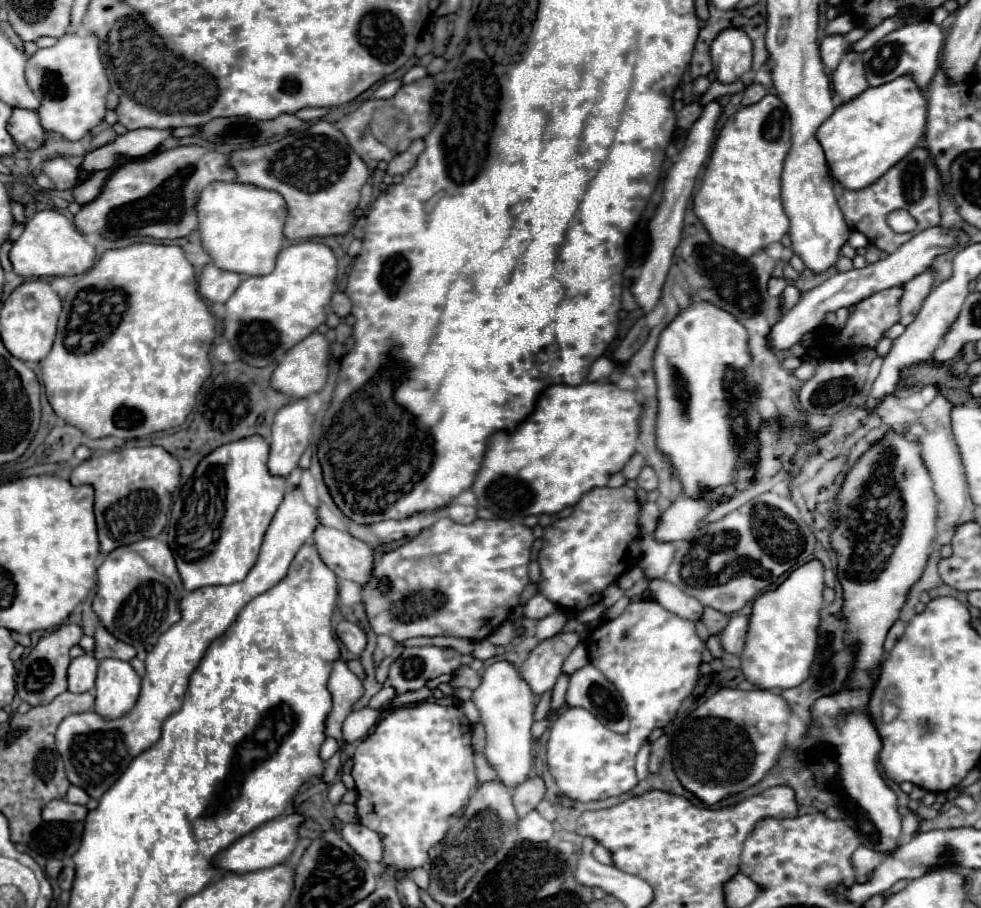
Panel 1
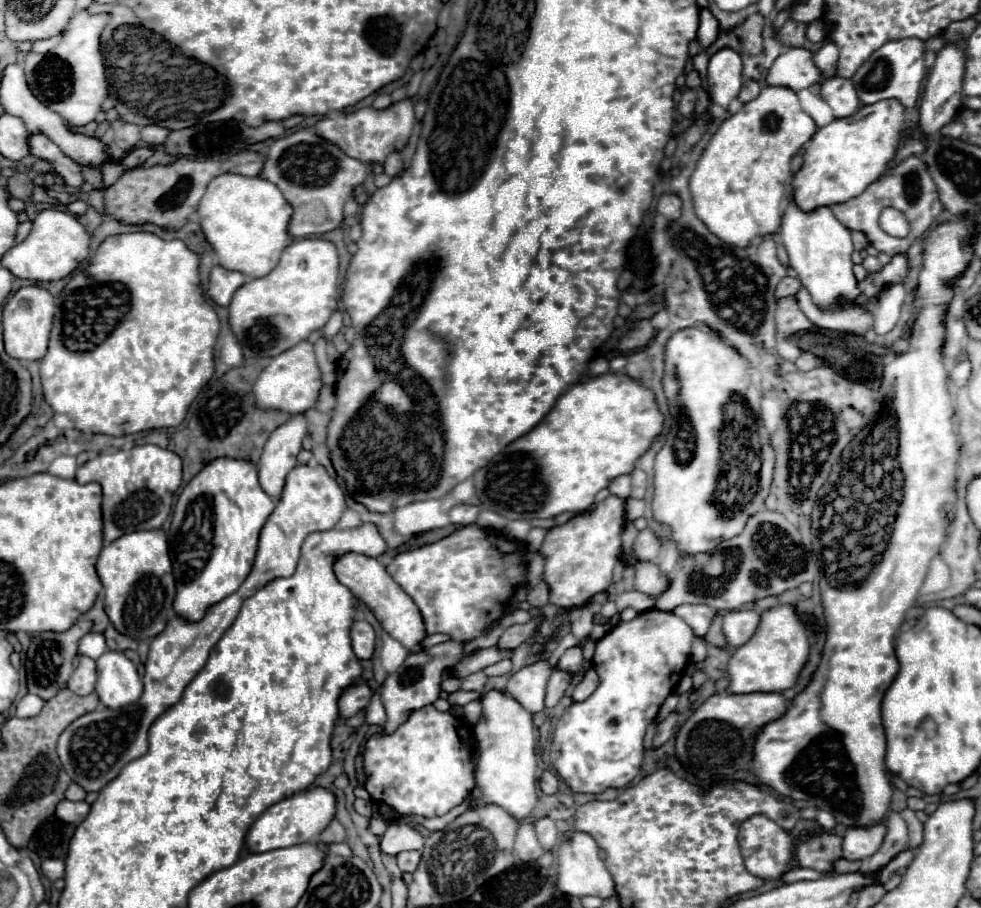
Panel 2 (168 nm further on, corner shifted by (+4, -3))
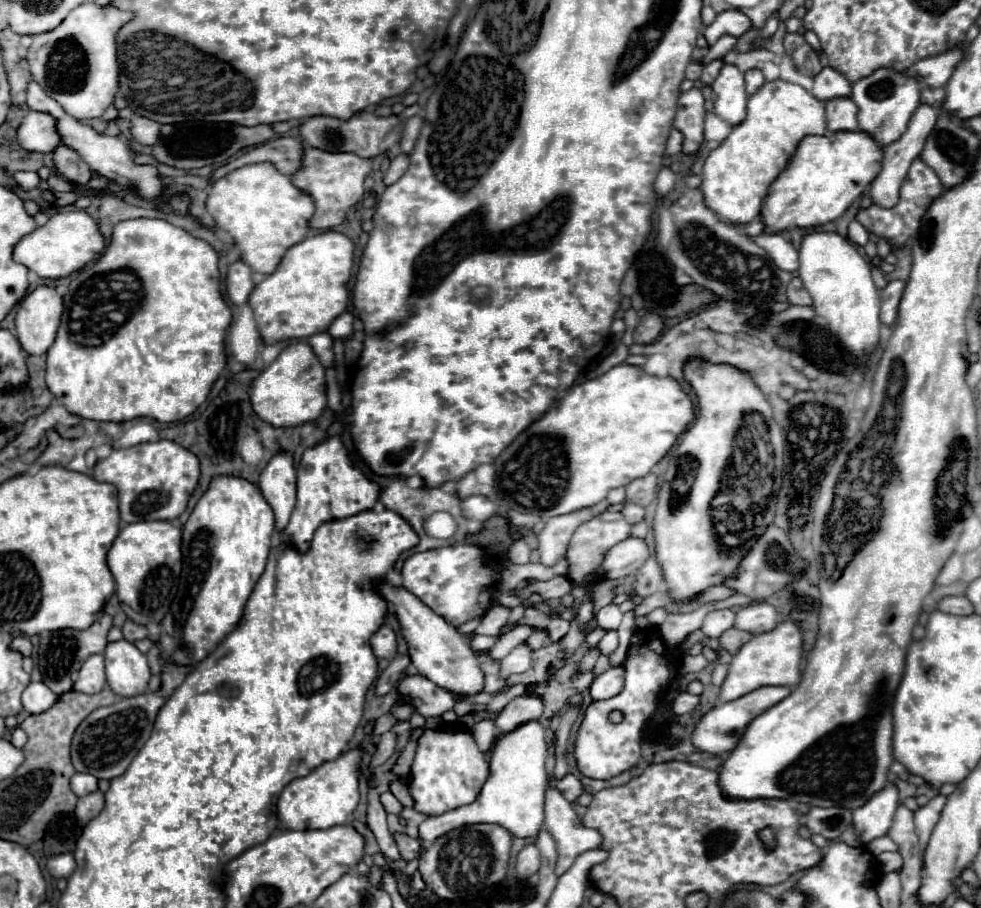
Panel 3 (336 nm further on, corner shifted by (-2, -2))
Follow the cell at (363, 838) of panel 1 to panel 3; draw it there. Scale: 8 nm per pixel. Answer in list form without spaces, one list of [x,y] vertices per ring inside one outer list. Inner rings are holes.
[[[536,720],[524,722],[522,726],[518,726],[518,730],[512,730],[510,734],[500,734],[494,742],[490,756],[490,776],[484,782],[478,798],[468,806],[460,806],[446,814],[426,818],[418,826],[418,838],[422,840],[422,844],[430,846],[438,836],[458,826],[480,824],[480,822],[500,824],[518,838],[536,836],[544,822],[544,796],[548,788],[546,756],[548,756],[548,744],[544,738],[544,728]]]

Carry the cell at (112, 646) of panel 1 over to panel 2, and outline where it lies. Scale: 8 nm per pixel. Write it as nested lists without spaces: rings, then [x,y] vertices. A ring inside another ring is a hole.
[[[108,625],[108,629],[104,631],[104,635],[106,635],[106,641],[108,641],[108,649],[126,651],[126,649],[136,649],[138,647],[138,641],[136,639],[118,633],[112,625]]]

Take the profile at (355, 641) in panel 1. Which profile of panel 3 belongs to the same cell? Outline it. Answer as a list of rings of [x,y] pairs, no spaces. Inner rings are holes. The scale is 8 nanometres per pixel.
[[[380,626],[380,630],[370,640],[370,646],[376,658],[392,660],[396,656],[396,634],[388,626]]]

